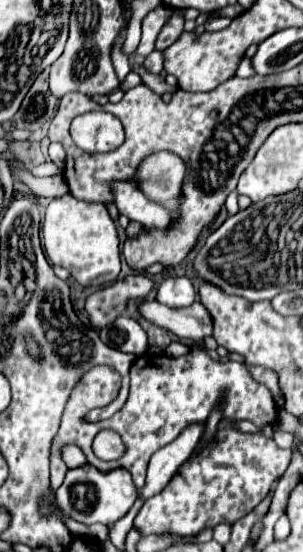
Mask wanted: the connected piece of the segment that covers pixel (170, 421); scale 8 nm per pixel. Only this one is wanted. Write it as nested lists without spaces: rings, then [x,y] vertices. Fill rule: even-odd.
[[[199,348],[191,350],[189,354],[185,354],[181,358],[171,358],[165,354],[139,356],[131,366],[131,392],[129,392],[129,398],[127,398],[123,410],[119,410],[117,414],[113,414],[107,420],[93,422],[93,424],[85,424],[81,412],[65,410],[61,428],[51,444],[51,488],[57,490],[67,472],[65,462],[61,460],[61,446],[75,444],[85,452],[87,462],[103,472],[113,470],[113,468],[129,470],[135,486],[141,490],[145,484],[145,472],[147,472],[149,458],[161,446],[167,446],[169,442],[173,442],[183,432],[185,426],[189,426],[193,422],[205,422],[209,412],[219,404],[219,398],[223,394],[227,396],[225,412],[223,412],[225,418],[251,420],[259,428],[265,426],[265,418],[267,418],[265,394],[269,394],[269,388],[263,384],[257,384],[249,376],[245,364],[215,362],[209,358],[209,354],[205,350],[199,350]],[[103,428],[111,428],[123,438],[123,444],[125,444],[123,458],[113,460],[113,462],[103,462],[103,460],[95,458],[91,444],[93,444],[95,434]]]

